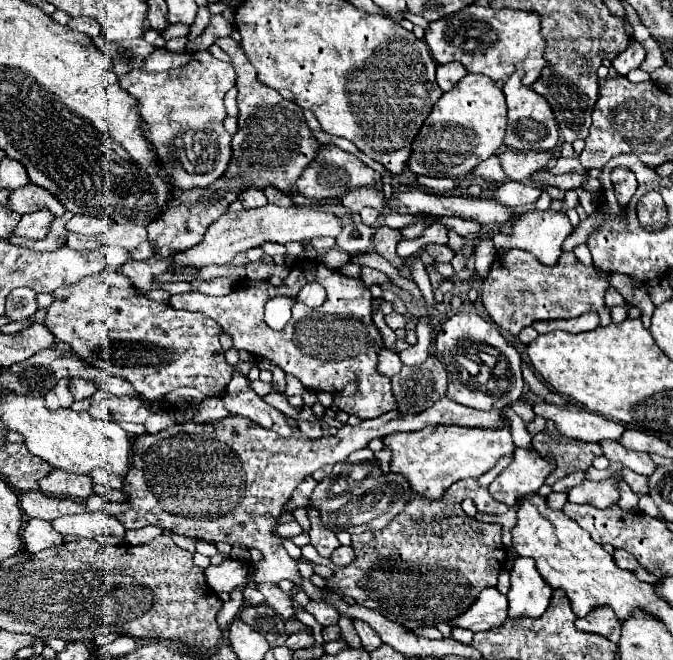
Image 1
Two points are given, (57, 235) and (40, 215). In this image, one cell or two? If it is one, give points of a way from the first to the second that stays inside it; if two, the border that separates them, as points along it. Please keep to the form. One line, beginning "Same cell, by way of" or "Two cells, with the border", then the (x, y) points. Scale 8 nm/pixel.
Two cells, with the border (14, 235), (23, 237), (24, 239), (28, 239), (30, 241), (43, 240), (48, 236), (48, 233), (50, 231), (50, 225), (56, 217)

